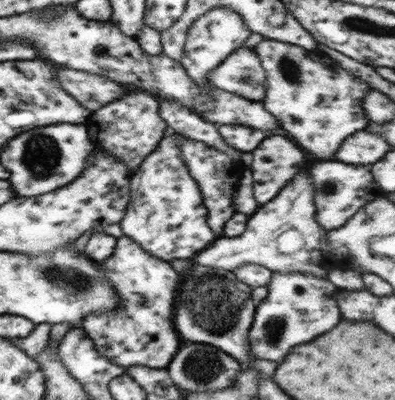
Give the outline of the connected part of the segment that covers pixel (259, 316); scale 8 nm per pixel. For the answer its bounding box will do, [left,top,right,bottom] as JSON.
[248,272,341,363]

